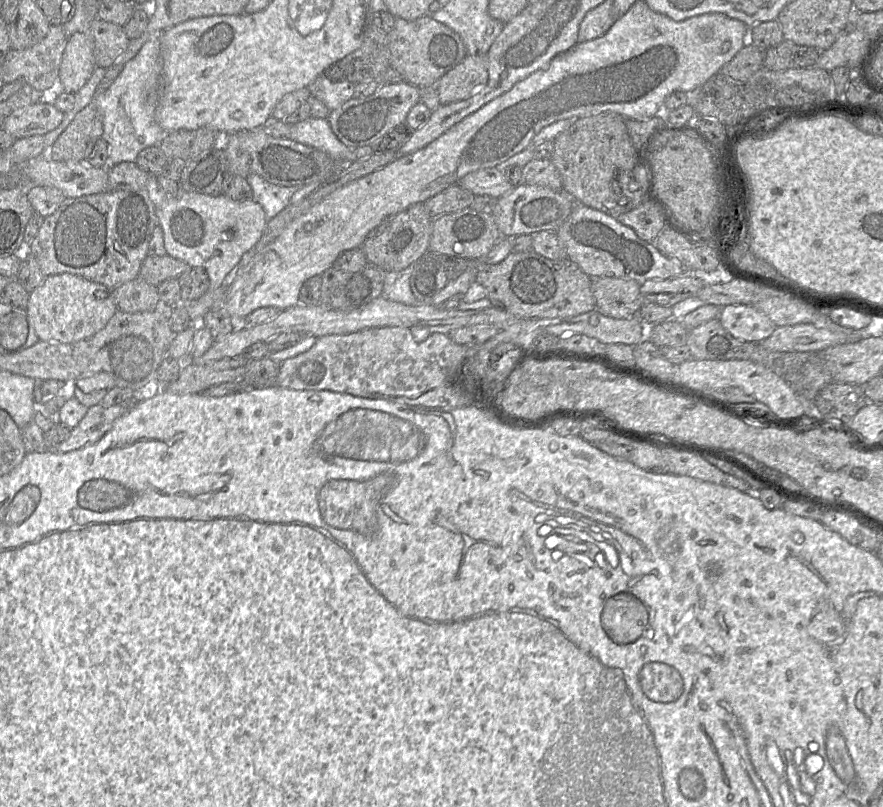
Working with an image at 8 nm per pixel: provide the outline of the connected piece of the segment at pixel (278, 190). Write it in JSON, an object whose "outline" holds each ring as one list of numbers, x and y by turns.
{"outline":[[256,174,246,179,253,190,252,199,262,206,268,220,289,205,291,196,300,188,274,185]]}

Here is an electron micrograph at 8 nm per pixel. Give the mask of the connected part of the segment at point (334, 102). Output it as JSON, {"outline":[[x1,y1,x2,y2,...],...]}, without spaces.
{"outline":[[320,75,309,86,312,98,321,101,332,111,355,97,355,84,349,81,332,81]]}

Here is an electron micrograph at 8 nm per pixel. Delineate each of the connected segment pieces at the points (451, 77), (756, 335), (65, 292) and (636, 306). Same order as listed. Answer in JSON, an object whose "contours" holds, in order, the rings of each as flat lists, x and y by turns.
{"contours":[[[467,55,435,84,440,105,468,98,488,81,486,55]],[[750,304,721,307,718,319,733,337,747,342,762,341,777,327,764,312]],[[71,273,54,274,30,292,27,312,39,340,75,343,101,330,118,311,113,290]],[[590,277,596,310,601,314,623,319,637,316,644,305,640,284,632,279]]]}

